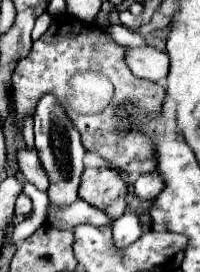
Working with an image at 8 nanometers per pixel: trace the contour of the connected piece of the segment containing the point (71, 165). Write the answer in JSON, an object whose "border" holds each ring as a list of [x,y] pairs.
{"border":[[[46,93],[40,97],[36,111],[34,111],[34,135],[36,135],[36,151],[38,157],[48,173],[50,187],[48,187],[48,197],[52,207],[60,207],[66,203],[72,203],[78,199],[78,185],[80,185],[80,175],[84,171],[82,159],[84,159],[84,147],[80,143],[80,133],[66,115],[64,107],[60,101],[52,95]]]}

